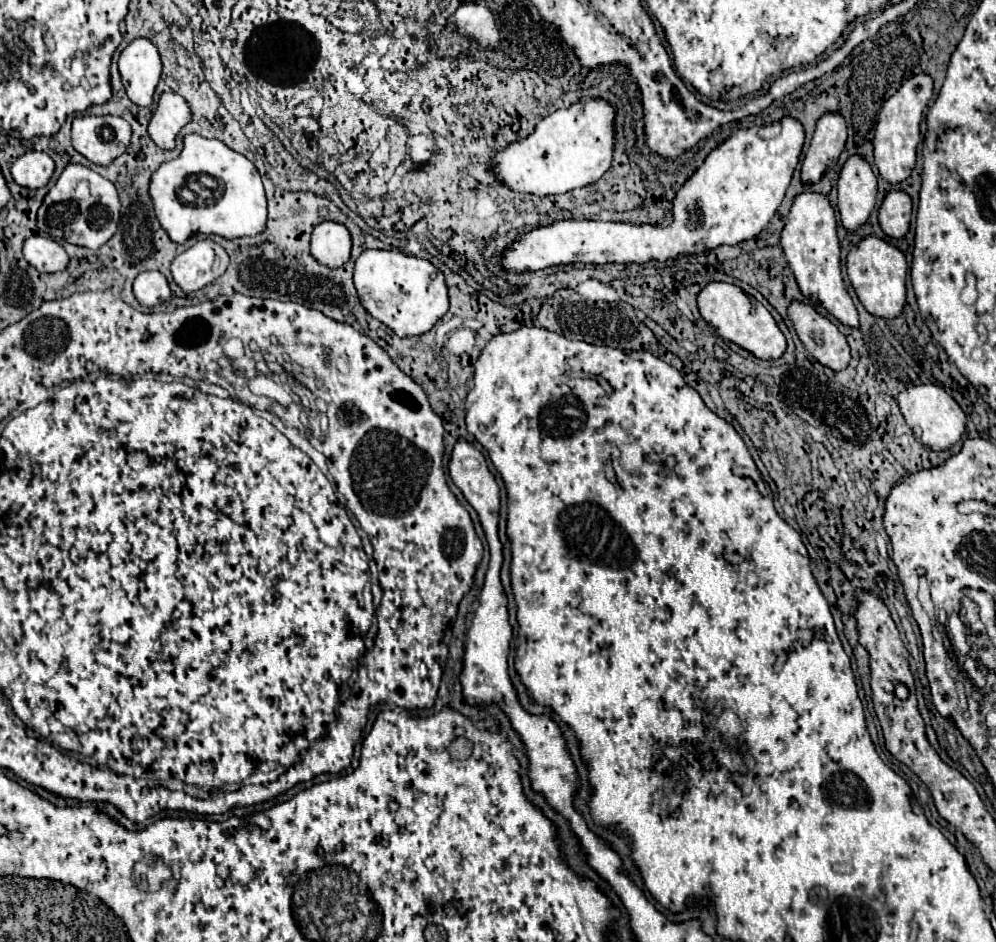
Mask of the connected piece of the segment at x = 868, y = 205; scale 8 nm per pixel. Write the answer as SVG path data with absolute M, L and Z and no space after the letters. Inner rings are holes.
M854 155L842 167L838 179L838 211L846 231L856 233L870 217L876 203L876 177L870 165Z

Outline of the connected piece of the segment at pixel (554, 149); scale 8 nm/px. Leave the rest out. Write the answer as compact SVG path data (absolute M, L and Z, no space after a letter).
M582 99L568 109L558 109L556 113L544 117L526 139L508 143L504 149L494 151L490 157L490 171L500 185L506 185L518 193L560 195L578 187L586 187L598 181L610 169L614 151L614 117L614 107L600 99Z

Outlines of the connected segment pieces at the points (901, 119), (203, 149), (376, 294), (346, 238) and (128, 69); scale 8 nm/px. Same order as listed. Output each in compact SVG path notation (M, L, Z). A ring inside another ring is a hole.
M916 75L908 79L882 107L878 117L878 127L874 135L874 163L884 181L896 185L910 177L916 165L916 147L922 139L920 123L924 109L932 97L932 79L928 75Z
M186 135L184 137L184 149L182 153L172 159L172 161L166 161L162 163L150 177L150 199L154 201L154 213L162 225L162 229L168 233L168 237L174 241L174 243L184 243L188 241L188 237L196 235L196 233L202 233L202 235L220 235L224 239L238 239L238 237L248 237L248 235L258 235L266 229L266 215L268 215L268 209L266 209L266 195L264 195L264 187L262 187L262 179L260 179L260 173L258 169L254 167L252 161L248 161L244 155L228 149L222 141L218 139L206 139L206 137L200 137L200 135Z
M362 251L354 267L354 287L362 307L398 337L418 337L428 333L448 311L444 275L430 261L400 251Z
M334 221L320 223L310 241L310 255L326 267L342 267L350 259L350 233L344 225Z
M144 37L130 41L118 57L118 71L130 101L140 107L152 105L152 95L162 73L160 55L154 43Z

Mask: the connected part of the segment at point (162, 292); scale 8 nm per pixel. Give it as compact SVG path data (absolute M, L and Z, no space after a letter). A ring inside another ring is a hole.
M146 271L146 273L140 273L134 279L134 295L136 295L140 305L154 307L154 305L170 299L172 293L170 293L168 281L166 281L166 277L162 273Z

